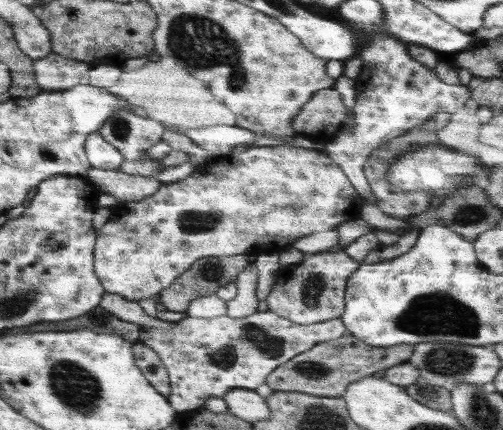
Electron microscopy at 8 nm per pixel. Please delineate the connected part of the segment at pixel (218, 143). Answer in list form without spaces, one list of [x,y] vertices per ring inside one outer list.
[[[215,125],[215,127],[198,127],[187,135],[195,140],[199,146],[213,153],[232,153],[235,147],[237,150],[243,148],[244,143],[251,143],[259,137],[252,131],[245,131],[241,127],[227,127],[227,125]]]

